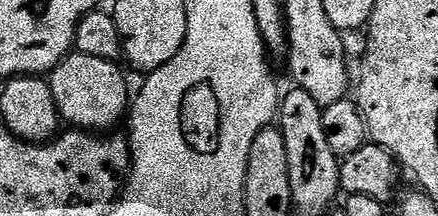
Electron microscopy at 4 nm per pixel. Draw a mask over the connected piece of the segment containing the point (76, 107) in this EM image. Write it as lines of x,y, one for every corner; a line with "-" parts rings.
73,51
68,57
60,61
53,72
48,74
47,80
51,87
51,95
55,99
58,118
65,121
66,126
77,131
113,131
117,124
124,122
127,117
127,110
131,105
131,89
125,82
125,77
121,74
120,64
117,61
107,59
95,59
95,55
83,55

